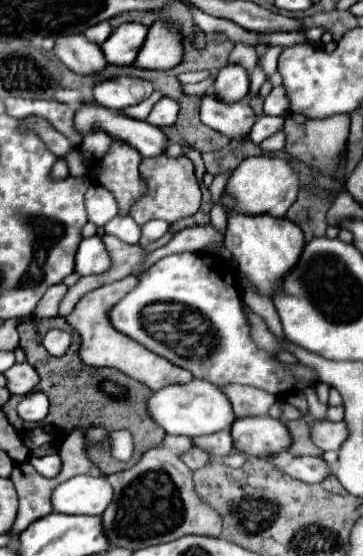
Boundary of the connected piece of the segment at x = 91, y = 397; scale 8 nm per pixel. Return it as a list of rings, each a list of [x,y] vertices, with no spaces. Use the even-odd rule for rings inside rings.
[[[61,316],[51,318],[51,320],[39,320],[39,322],[37,320],[29,320],[29,322],[19,326],[19,336],[21,336],[19,346],[23,348],[23,352],[27,350],[27,362],[41,376],[39,390],[45,390],[45,394],[47,394],[47,398],[51,402],[49,414],[47,414],[47,418],[41,424],[57,428],[55,436],[59,436],[59,432],[61,434],[71,434],[77,428],[91,428],[91,426],[103,426],[107,432],[113,432],[113,430],[119,430],[119,428],[127,428],[127,430],[131,430],[133,440],[135,440],[135,452],[133,452],[133,458],[129,462],[113,460],[111,454],[109,454],[107,444],[95,444],[95,446],[91,446],[91,450],[87,454],[89,454],[91,462],[103,474],[113,474],[113,472],[121,472],[121,470],[131,468],[131,464],[135,464],[135,460],[139,460],[139,456],[147,448],[151,448],[155,444],[161,444],[161,440],[165,436],[163,428],[159,428],[157,424],[151,424],[151,418],[145,412],[145,402],[147,402],[147,396],[151,396],[151,390],[145,384],[139,384],[139,382],[127,378],[119,370],[93,368],[93,366],[83,364],[77,356],[71,356],[71,358],[55,358],[55,356],[51,356],[45,350],[45,346],[43,346],[43,336],[49,330],[53,330],[53,328],[71,332],[71,328],[67,326],[65,318],[61,318]],[[105,380],[111,380],[117,386],[125,388],[125,396],[123,398],[113,398],[107,392],[103,392],[101,384]],[[135,400],[141,400],[141,402],[135,404]],[[133,404],[135,404],[135,408],[133,408]]]

